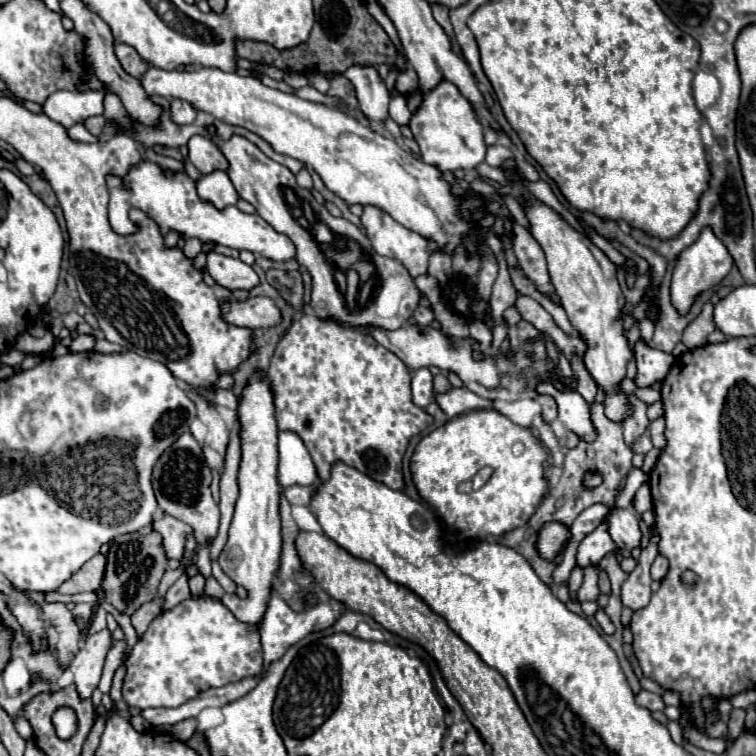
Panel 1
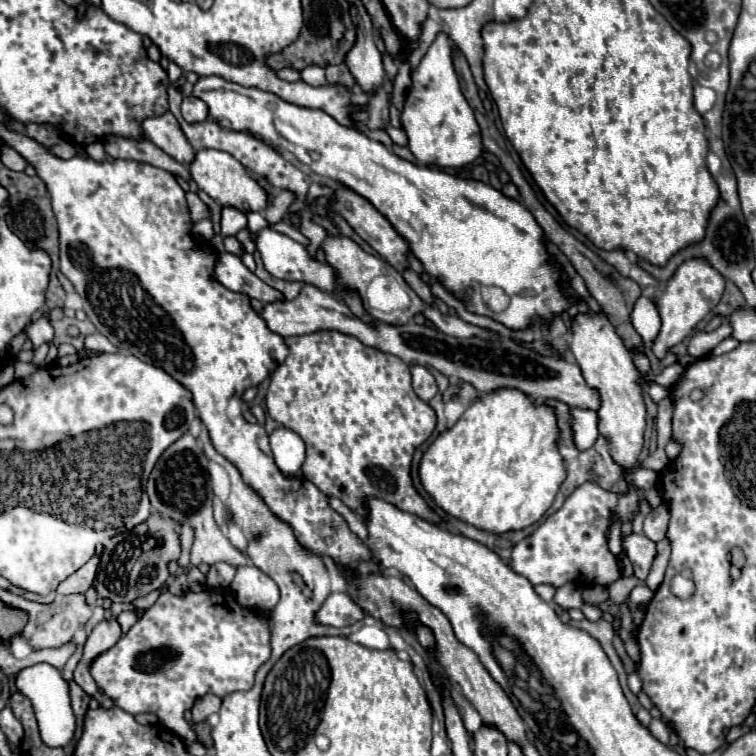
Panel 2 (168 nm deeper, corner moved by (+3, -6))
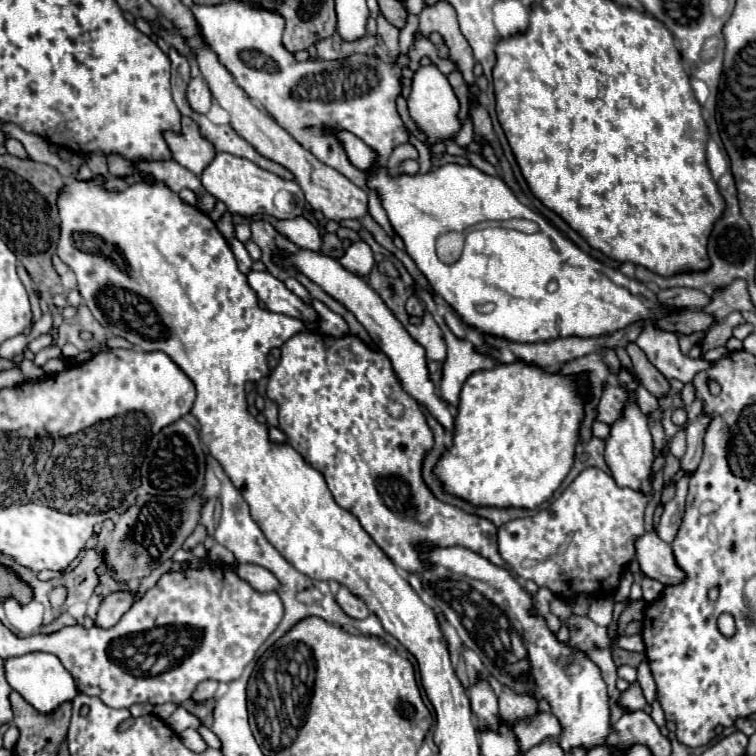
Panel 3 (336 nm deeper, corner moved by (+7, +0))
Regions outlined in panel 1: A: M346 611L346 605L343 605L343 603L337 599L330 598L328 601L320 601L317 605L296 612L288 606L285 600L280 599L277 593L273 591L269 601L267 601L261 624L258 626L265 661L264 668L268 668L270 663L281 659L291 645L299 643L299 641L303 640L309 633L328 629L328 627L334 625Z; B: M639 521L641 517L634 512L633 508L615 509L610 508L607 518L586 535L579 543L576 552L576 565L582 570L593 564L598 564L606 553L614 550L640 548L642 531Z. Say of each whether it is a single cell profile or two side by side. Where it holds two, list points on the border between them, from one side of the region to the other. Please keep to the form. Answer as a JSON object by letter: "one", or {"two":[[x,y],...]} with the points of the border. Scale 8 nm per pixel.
{"A":"one","B":{"two":[[606,519],[608,534],[617,549]]}}

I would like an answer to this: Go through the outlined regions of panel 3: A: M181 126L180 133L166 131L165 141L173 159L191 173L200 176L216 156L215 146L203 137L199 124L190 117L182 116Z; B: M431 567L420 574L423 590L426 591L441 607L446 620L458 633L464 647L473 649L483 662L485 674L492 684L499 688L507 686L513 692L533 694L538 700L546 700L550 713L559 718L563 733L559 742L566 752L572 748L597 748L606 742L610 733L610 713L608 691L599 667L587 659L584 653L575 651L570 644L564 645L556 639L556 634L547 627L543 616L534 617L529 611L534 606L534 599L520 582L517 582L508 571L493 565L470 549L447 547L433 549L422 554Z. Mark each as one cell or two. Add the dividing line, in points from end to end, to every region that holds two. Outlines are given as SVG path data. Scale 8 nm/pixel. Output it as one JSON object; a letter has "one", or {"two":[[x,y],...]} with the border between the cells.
{"A":"one","B":"one"}

